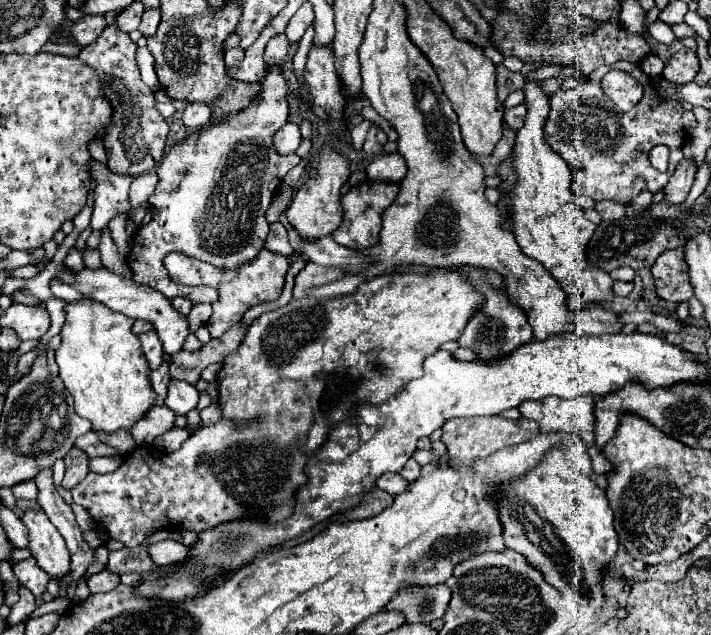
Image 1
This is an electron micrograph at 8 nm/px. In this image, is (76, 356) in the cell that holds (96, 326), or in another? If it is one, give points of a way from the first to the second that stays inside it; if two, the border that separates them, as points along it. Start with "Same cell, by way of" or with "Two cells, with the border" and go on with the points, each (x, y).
Same cell, by way of (96, 351)

